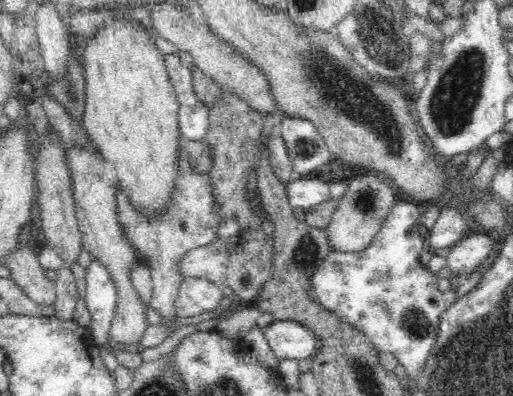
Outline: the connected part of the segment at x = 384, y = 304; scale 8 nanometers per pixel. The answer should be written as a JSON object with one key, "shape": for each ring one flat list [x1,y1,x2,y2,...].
{"shape":[[397,200,397,203,393,205,392,210,388,213,383,225,381,225,380,230,375,234,373,241,371,241,367,249,357,251,357,253,343,253,342,251,330,250,329,255,325,255,325,259,322,260,321,267,315,268,313,275,311,275,309,279,309,295,313,298,313,301,317,302,317,305,321,306,322,309,333,311,342,322,348,323,350,326,353,326,354,329,365,334,368,342,377,353,393,353,393,356,399,360,399,364,405,368,409,380,418,379,421,373,423,373,425,363,427,363,429,355,431,355,434,343,436,342,436,337,438,336,441,313,454,301,453,293,443,293,437,288,440,279,437,277,437,274,430,272,419,260,421,253,423,253,423,249,427,248,425,233,421,226,422,221,419,217,421,217,419,205,416,205,413,202,408,203]]}

